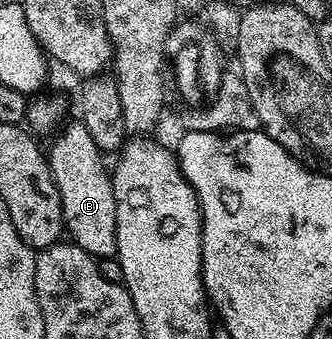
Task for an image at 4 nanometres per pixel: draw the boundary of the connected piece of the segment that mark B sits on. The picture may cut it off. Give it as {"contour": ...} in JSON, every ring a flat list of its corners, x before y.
{"contour":[[80,120,71,122,62,125,56,131,55,137,52,139,52,141,54,140,53,147,48,147,47,150,49,167,53,173,55,184,59,188,59,200,61,201,65,230,75,245,92,254,94,258,98,260,112,258,117,253,117,221,115,220,113,180,107,166,105,170,104,160,101,159,104,158,103,152,97,147,95,140,91,140,91,132,87,132,87,128]]}

